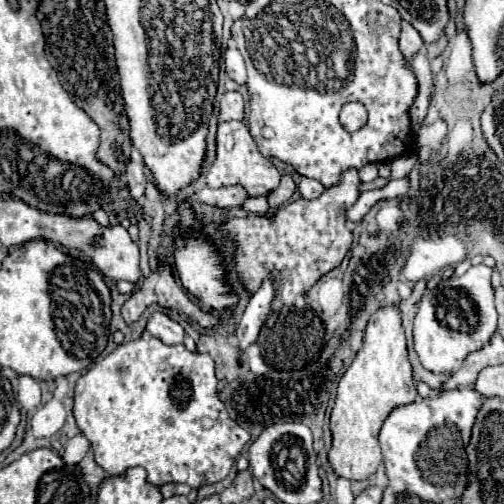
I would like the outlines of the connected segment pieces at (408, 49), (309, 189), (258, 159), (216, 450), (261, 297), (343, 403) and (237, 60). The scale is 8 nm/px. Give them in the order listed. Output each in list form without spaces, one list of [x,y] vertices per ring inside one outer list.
[[[407,21],[401,23],[401,37],[399,37],[399,49],[405,57],[405,61],[409,63],[417,51],[423,49],[423,39],[417,33],[417,29],[413,29],[413,25],[409,25]]]
[[[303,177],[301,183],[299,183],[299,191],[301,191],[301,197],[305,199],[313,199],[313,197],[319,197],[323,193],[323,183],[317,181],[317,179],[309,179],[309,177]]]
[[[227,121],[219,123],[217,127],[217,155],[211,167],[205,173],[205,183],[209,187],[227,187],[227,185],[241,185],[249,197],[269,195],[277,189],[281,173],[279,169],[259,153],[247,125],[243,121]]]
[[[141,335],[135,341],[117,345],[105,359],[77,379],[73,415],[77,427],[91,443],[99,467],[109,475],[125,473],[129,467],[143,467],[149,475],[149,483],[157,487],[165,483],[187,483],[199,489],[217,483],[229,475],[237,455],[249,441],[249,433],[229,417],[225,405],[217,397],[213,359],[187,351],[183,343],[165,345],[151,335]]]
[[[263,281],[261,289],[257,293],[253,293],[253,297],[249,299],[249,305],[235,329],[235,335],[239,339],[239,351],[245,351],[249,345],[253,345],[257,341],[261,325],[271,311],[273,295],[275,295],[275,289],[273,289],[271,281]]]
[[[381,307],[367,323],[363,347],[355,355],[351,367],[337,385],[335,405],[331,411],[333,443],[327,461],[337,477],[349,481],[369,479],[383,463],[379,449],[379,431],[389,413],[417,399],[417,389],[411,379],[411,363],[405,347],[401,315],[395,307]]]
[[[231,45],[231,47],[225,49],[223,63],[225,63],[225,71],[227,71],[227,75],[229,75],[237,85],[243,85],[243,83],[247,81],[245,63],[243,63],[243,57],[241,57],[241,53],[237,51],[237,47]]]

